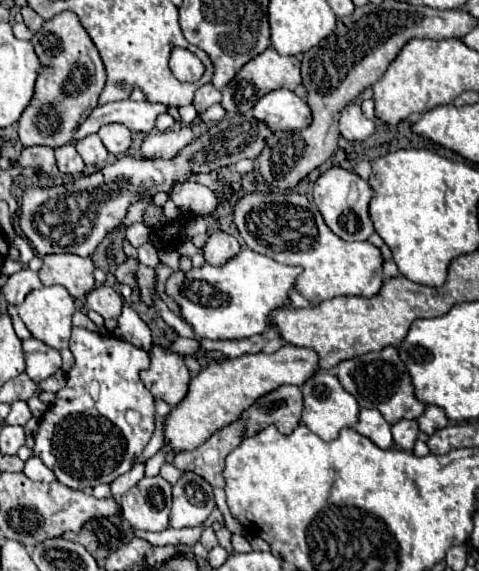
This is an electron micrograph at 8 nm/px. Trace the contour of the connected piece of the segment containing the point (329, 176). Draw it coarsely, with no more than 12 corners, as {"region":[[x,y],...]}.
{"region":[[340,167],[314,185],[314,203],[344,241],[374,233],[370,185]]}

